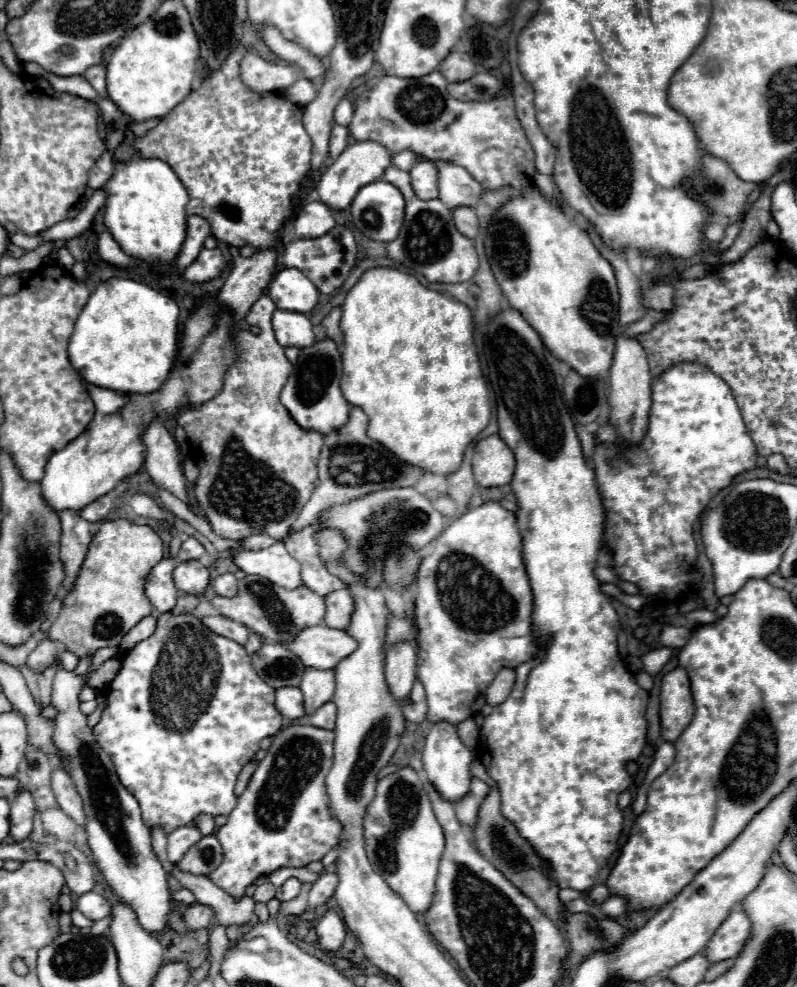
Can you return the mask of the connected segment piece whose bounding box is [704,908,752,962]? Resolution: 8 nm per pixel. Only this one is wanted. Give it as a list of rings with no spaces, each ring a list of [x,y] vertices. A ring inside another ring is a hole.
[[[742,908],[734,910],[722,926],[716,930],[716,934],[710,938],[706,950],[706,956],[710,962],[720,962],[726,958],[736,958],[740,954],[740,948],[748,942],[748,936],[752,932],[752,924]]]

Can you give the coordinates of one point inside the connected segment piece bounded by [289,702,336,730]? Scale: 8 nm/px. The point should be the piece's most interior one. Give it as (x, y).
(325, 717)

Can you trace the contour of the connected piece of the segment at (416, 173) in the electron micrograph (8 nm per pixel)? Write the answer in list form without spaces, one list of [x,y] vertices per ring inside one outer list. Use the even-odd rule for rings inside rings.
[[[420,160],[412,170],[412,188],[420,200],[438,198],[438,172],[436,164],[430,160]]]

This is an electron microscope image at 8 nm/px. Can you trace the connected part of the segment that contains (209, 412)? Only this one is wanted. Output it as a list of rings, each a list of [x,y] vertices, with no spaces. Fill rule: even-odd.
[[[262,294],[252,304],[246,322],[250,326],[258,326],[260,334],[252,334],[248,330],[238,332],[238,360],[226,372],[222,392],[204,402],[200,408],[184,408],[176,418],[176,422],[186,430],[190,458],[196,460],[200,468],[194,494],[202,504],[212,530],[222,538],[242,540],[252,534],[268,534],[280,542],[290,524],[300,514],[302,506],[310,500],[318,482],[316,464],[324,440],[318,432],[302,430],[280,402],[280,392],[292,372],[292,364],[284,356],[284,348],[276,342],[272,332],[270,322],[274,310],[276,304],[272,304],[266,294]]]

